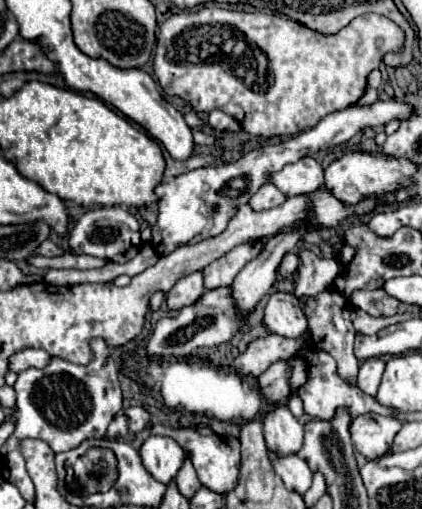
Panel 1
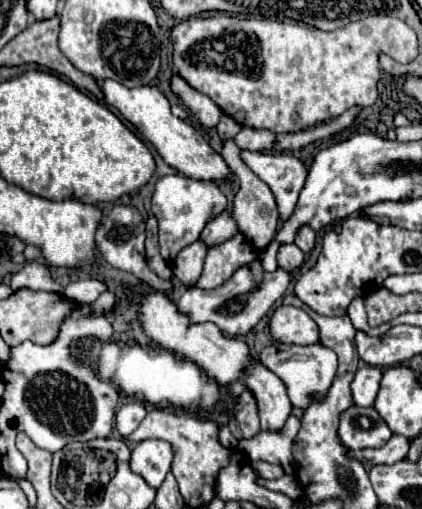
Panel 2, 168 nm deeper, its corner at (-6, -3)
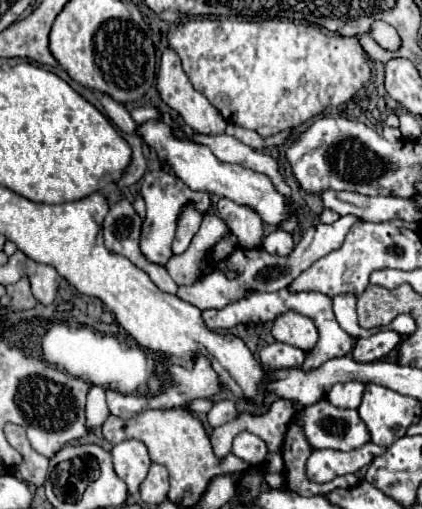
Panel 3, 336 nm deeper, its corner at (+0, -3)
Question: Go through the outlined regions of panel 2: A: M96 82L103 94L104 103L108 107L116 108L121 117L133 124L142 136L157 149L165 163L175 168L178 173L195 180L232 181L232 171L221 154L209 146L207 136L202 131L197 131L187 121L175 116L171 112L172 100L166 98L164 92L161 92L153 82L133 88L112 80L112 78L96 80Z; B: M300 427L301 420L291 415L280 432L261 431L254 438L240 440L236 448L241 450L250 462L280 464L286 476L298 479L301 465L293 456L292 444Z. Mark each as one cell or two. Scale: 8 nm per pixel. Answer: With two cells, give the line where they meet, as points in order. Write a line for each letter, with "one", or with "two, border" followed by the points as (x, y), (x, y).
A: one
B: one

